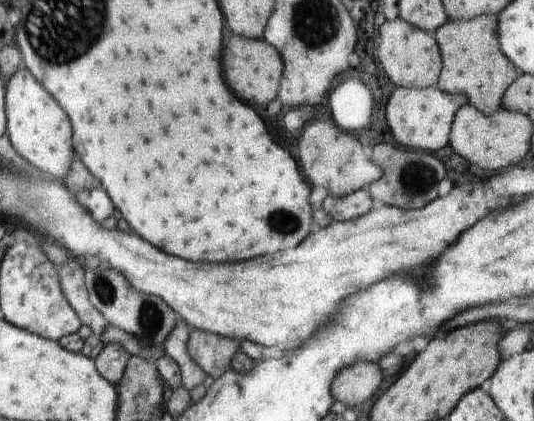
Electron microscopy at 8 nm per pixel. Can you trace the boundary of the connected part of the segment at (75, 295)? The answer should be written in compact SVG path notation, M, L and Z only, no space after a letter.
M77 259L66 260L58 268L60 287L66 295L70 307L76 311L81 325L88 325L91 333L102 335L104 327L110 325L89 300L89 293L85 284L84 264Z

